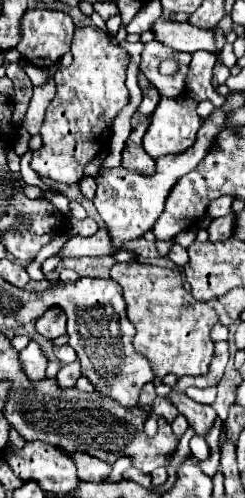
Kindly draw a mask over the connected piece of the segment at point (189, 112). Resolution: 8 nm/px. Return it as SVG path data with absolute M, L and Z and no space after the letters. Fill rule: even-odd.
M189 96L177 100L161 98L143 138L145 152L151 158L159 158L163 154L181 154L189 150L195 144L201 126L195 108L197 102Z

